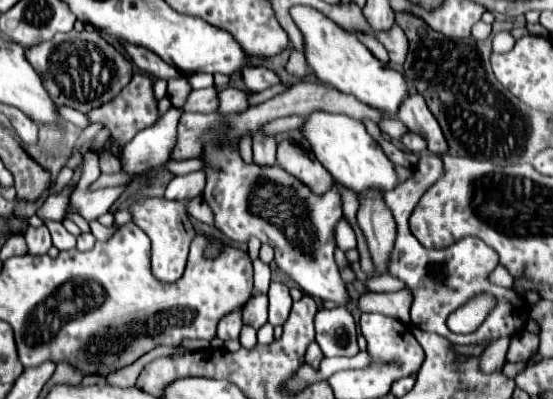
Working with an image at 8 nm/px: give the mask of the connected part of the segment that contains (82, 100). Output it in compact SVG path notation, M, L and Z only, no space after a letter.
M68 32L58 34L50 42L42 42L26 50L26 58L40 74L46 90L58 106L70 106L78 112L90 112L108 104L132 80L132 62L108 44L100 32Z

